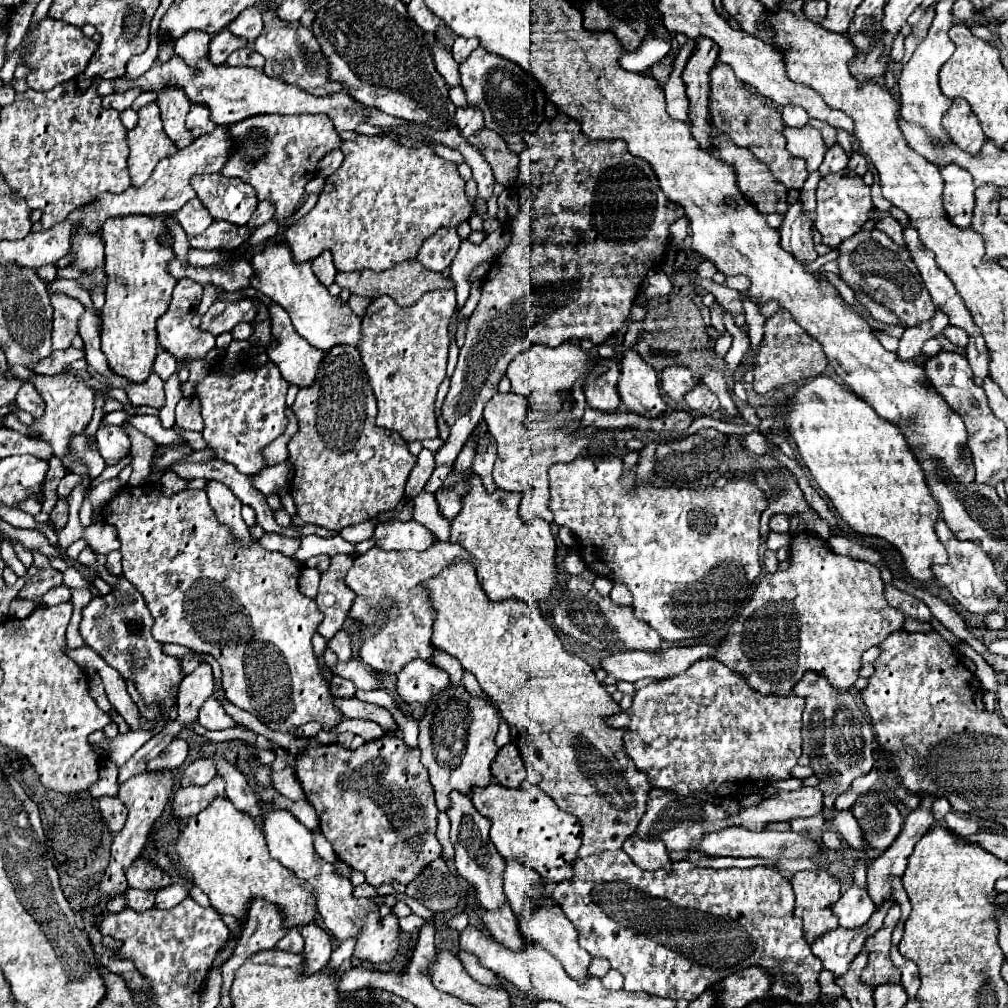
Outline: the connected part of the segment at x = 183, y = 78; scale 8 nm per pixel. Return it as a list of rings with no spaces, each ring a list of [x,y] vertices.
[[[174,55],[168,63],[154,63],[150,71],[140,75],[136,81],[122,79],[114,85],[114,91],[126,91],[134,85],[142,85],[144,91],[158,91],[166,85],[182,87],[184,93],[190,97],[190,101],[198,101],[210,107],[212,121],[216,125],[230,125],[236,121],[242,121],[244,117],[258,115],[258,113],[278,113],[278,115],[298,115],[298,113],[324,113],[332,119],[334,127],[338,131],[354,131],[356,125],[364,121],[364,113],[360,111],[360,103],[356,103],[348,91],[334,93],[330,97],[314,97],[294,85],[286,85],[278,79],[270,79],[264,75],[262,69],[254,67],[228,67],[228,65],[210,65],[208,59],[198,63],[198,73],[190,69],[178,55]]]

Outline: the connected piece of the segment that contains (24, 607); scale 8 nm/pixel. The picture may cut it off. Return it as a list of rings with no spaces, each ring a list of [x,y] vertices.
[[[14,597],[12,603],[10,603],[10,615],[12,615],[12,617],[22,619],[22,617],[28,617],[32,611],[34,611],[34,601]]]

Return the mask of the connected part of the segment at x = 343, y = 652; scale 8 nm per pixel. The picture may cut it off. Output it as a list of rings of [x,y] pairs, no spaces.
[[[340,629],[332,639],[328,639],[326,647],[330,651],[334,651],[340,661],[352,659],[352,639],[350,639],[350,633],[346,629]]]

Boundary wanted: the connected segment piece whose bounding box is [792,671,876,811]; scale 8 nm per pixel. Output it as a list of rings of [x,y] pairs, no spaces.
[[[806,671],[804,677],[794,685],[792,693],[808,697],[804,709],[802,751],[814,759],[810,767],[822,781],[818,787],[824,791],[824,809],[830,811],[836,797],[844,793],[856,777],[868,773],[874,767],[876,743],[870,717],[866,717],[858,707],[854,693],[834,689],[828,679],[816,671]]]

